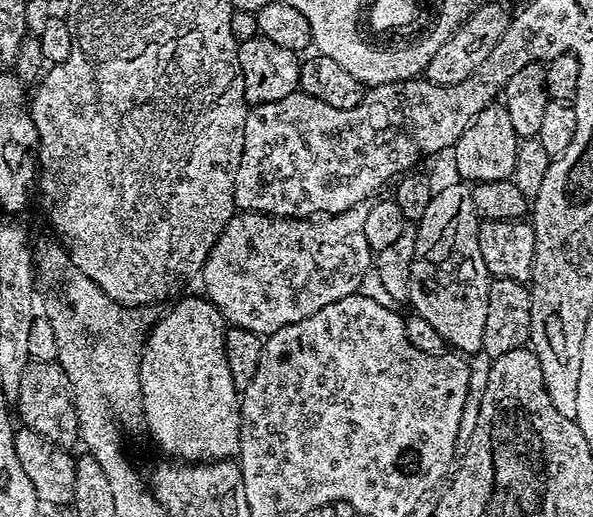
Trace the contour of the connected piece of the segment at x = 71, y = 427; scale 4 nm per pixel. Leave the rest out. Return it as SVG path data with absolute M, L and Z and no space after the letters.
M31 361L27 364L21 376L17 419L22 426L33 429L33 433L41 433L41 437L53 441L64 449L74 448L74 443L80 442L75 396L71 393L69 377L58 362Z

